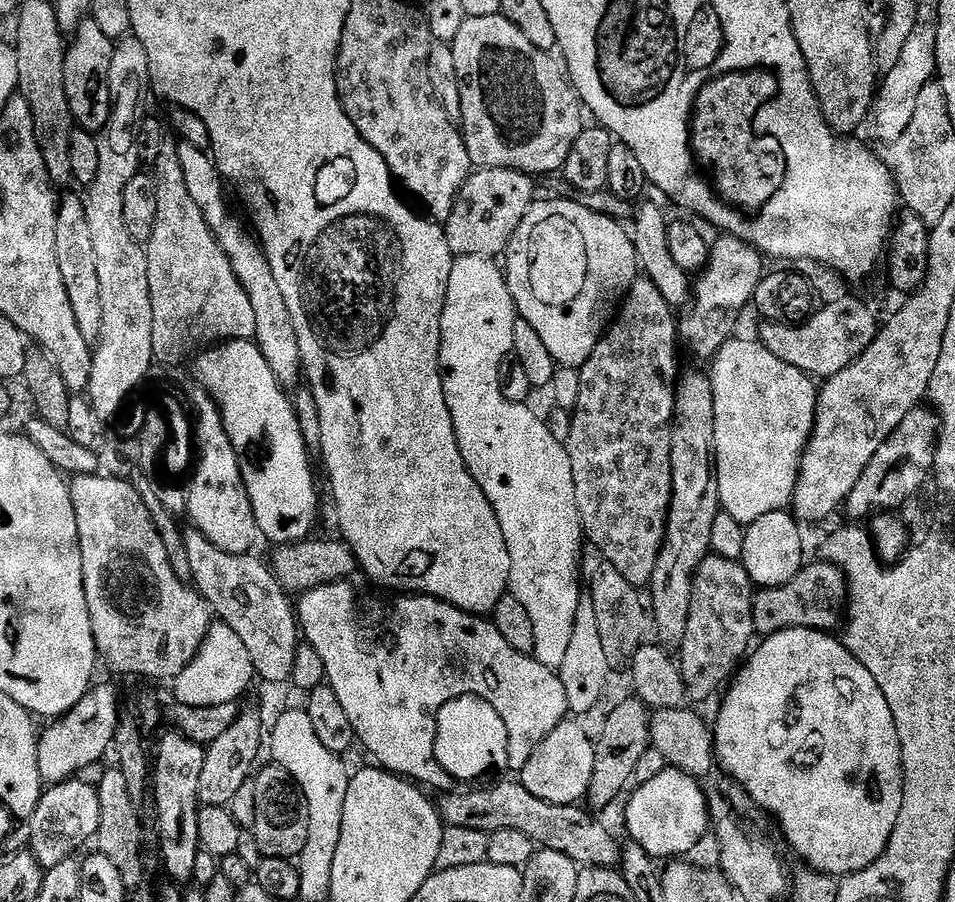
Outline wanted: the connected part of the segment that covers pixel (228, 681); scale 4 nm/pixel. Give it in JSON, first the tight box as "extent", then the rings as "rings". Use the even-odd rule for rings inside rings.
{"extent":[174,622,256,706],"rings":[[[213,622],[208,627],[206,638],[198,650],[198,654],[174,678],[176,684],[176,704],[186,706],[222,706],[226,702],[237,702],[240,695],[251,686],[256,676],[254,662],[250,662],[250,653],[246,651],[246,645],[242,638],[230,630],[230,626],[219,622]]]}

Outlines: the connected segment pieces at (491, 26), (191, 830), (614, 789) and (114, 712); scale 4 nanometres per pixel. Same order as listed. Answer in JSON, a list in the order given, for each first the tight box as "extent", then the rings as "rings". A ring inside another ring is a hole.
[{"extent":[451,14,586,178],"rings":[[[499,14],[486,18],[469,16],[466,22],[462,22],[462,30],[458,30],[458,38],[454,38],[451,46],[462,94],[459,123],[473,165],[477,169],[509,168],[515,172],[527,172],[533,178],[547,172],[559,173],[570,154],[570,146],[578,142],[578,134],[582,134],[586,127],[586,109],[561,65],[557,61],[556,65],[549,53],[538,50],[518,26]]]},{"extent":[154,730,205,885],"rings":[[[175,730],[168,733],[160,740],[160,757],[154,760],[154,796],[156,792],[156,824],[160,827],[160,852],[164,855],[164,868],[168,876],[178,883],[187,885],[192,871],[196,868],[196,855],[202,852],[198,832],[198,809],[201,807],[198,798],[198,778],[202,770],[205,749],[195,744],[193,740],[187,740]]]},{"extent":[586,698,651,808],"rings":[[[629,698],[620,705],[613,707],[606,720],[602,738],[596,743],[594,758],[594,774],[590,778],[590,786],[586,797],[587,803],[596,808],[608,808],[620,796],[620,791],[634,780],[634,769],[638,766],[642,754],[651,745],[650,709],[642,701]]]},{"extent":[38,683,122,785],"rings":[[[97,683],[62,718],[51,721],[52,724],[38,736],[38,774],[45,785],[63,784],[84,774],[91,764],[96,764],[104,755],[109,755],[116,739],[116,727],[120,725],[122,713],[116,701],[116,688],[112,684]]]}]

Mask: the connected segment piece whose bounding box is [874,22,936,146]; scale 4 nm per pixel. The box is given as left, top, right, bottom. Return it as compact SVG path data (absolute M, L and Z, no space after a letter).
M921 22L916 25L914 34L906 41L902 54L898 57L898 66L883 73L874 96L874 120L876 116L876 136L885 146L891 146L906 134L910 118L914 118L914 109L918 102L918 93L936 74L936 29L931 23Z

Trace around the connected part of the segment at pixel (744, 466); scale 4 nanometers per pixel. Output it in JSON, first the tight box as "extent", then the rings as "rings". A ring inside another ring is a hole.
{"extent":[710,339,818,525],"rings":[[[759,339],[727,340],[710,361],[714,386],[714,459],[721,509],[742,525],[758,522],[762,514],[783,512],[791,505],[798,482],[804,447],[812,436],[816,421],[818,384],[807,372],[798,370],[782,358],[774,358]]]}

